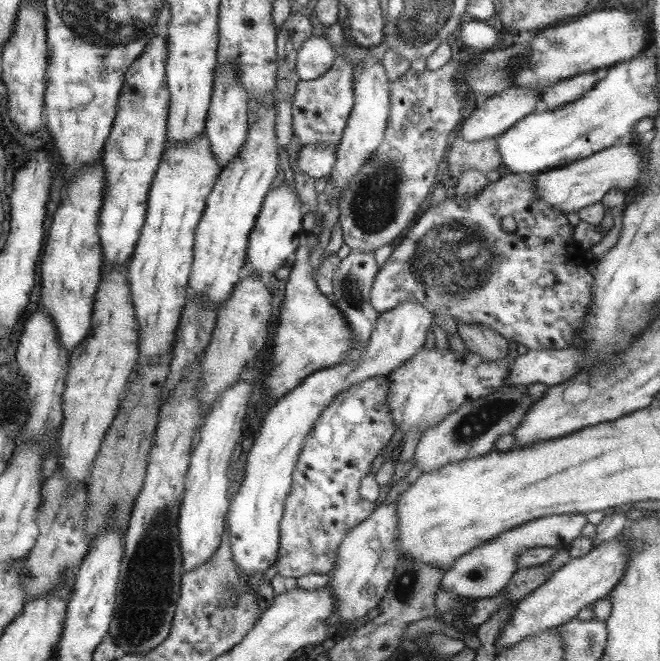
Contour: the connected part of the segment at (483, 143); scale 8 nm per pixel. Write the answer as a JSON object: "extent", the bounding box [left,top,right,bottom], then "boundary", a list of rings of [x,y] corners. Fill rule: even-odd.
{"extent":[445,136,501,178],"boundary":[[[457,136],[445,157],[449,174],[457,178],[467,170],[477,170],[481,174],[490,170],[501,170],[501,158],[497,152],[496,139],[498,136],[485,137],[477,142],[467,142]]]}

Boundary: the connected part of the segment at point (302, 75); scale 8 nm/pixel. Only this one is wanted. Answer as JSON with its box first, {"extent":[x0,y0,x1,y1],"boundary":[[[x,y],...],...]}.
{"extent":[295,31,336,81],"boundary":[[[315,31],[301,43],[301,49],[296,55],[295,73],[300,81],[313,80],[332,66],[336,53],[323,34]]]}

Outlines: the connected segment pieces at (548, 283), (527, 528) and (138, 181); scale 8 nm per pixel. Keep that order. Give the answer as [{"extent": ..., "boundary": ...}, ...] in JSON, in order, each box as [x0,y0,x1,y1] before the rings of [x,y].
[{"extent":[369,171,592,350],"boundary":[[[501,171],[496,181],[487,182],[481,190],[477,190],[469,198],[467,196],[465,198],[453,196],[452,198],[445,198],[442,202],[439,202],[438,206],[428,206],[427,210],[413,224],[411,230],[406,233],[406,236],[393,248],[393,252],[389,254],[384,264],[379,267],[369,291],[369,304],[375,312],[382,313],[395,308],[405,299],[411,299],[411,301],[423,306],[427,313],[431,313],[431,316],[447,314],[451,315],[456,323],[487,325],[489,329],[499,333],[505,340],[514,340],[517,344],[523,344],[527,350],[561,350],[576,346],[577,342],[581,341],[581,325],[585,323],[583,317],[589,311],[592,299],[591,276],[587,276],[587,274],[585,276],[569,276],[569,274],[579,274],[581,268],[587,268],[588,266],[589,260],[585,257],[585,250],[578,248],[575,240],[573,240],[573,226],[567,222],[565,214],[561,214],[559,210],[553,210],[547,202],[543,202],[535,196],[535,174],[511,174]]]},{"extent":[439,513,586,600],"boundary":[[[583,513],[545,515],[503,532],[497,536],[497,539],[477,546],[465,554],[459,555],[459,558],[455,558],[453,566],[444,572],[439,582],[439,588],[446,590],[454,598],[467,597],[477,600],[494,597],[515,574],[517,555],[521,551],[531,547],[566,548],[570,546],[574,538],[581,535],[581,529],[586,523]]]},{"extent":[97,38,170,268],"boundary":[[[151,38],[142,54],[125,71],[112,128],[102,146],[103,206],[97,223],[103,250],[102,267],[115,268],[130,261],[145,222],[147,192],[166,148],[170,94],[165,82],[165,60],[165,39]]]}]

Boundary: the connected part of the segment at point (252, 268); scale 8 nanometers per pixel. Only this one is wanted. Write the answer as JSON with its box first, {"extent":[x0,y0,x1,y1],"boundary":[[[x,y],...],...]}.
{"extent":[247,182,303,279],"boundary":[[[282,182],[271,188],[263,198],[259,214],[255,217],[255,224],[249,233],[247,241],[247,270],[253,277],[267,279],[279,268],[286,266],[287,258],[295,252],[299,238],[303,234],[301,226],[300,199],[297,197],[294,184]]]}

